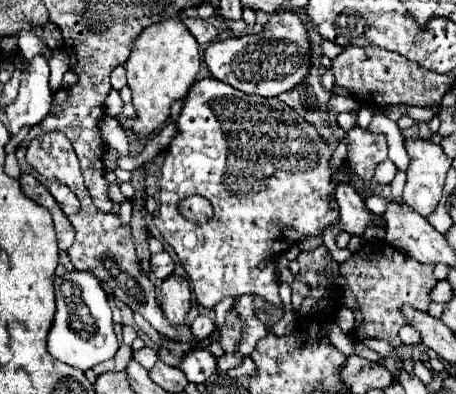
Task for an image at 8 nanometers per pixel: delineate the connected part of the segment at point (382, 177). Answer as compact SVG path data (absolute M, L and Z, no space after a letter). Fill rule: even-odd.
M385 159L385 161L377 167L377 171L375 171L375 183L381 185L381 187L385 187L385 185L389 185L389 183L393 181L395 173L397 173L397 169L393 169L393 163L391 163L389 159Z

